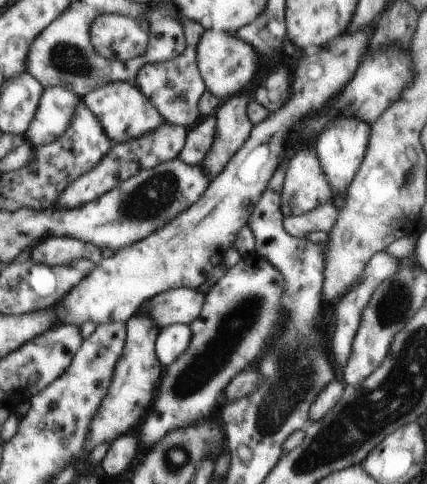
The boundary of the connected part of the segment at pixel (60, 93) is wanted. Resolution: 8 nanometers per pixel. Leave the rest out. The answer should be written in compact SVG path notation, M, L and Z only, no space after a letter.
M62 86L46 88L24 140L32 147L40 147L61 138L83 102L81 98Z

